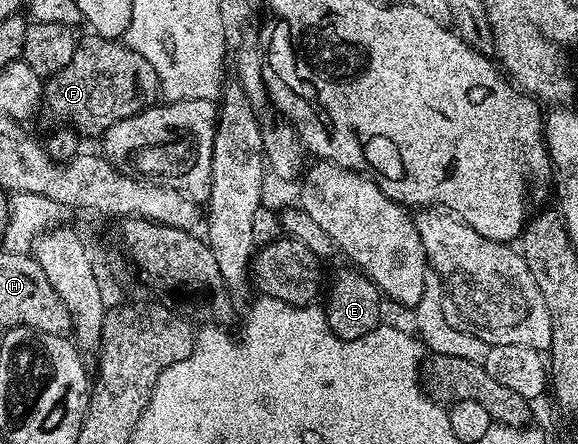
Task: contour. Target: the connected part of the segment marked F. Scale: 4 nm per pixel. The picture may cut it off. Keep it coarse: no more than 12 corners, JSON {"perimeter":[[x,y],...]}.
{"perimeter":[[88,34],[43,107],[103,137],[160,92],[127,44]]}

